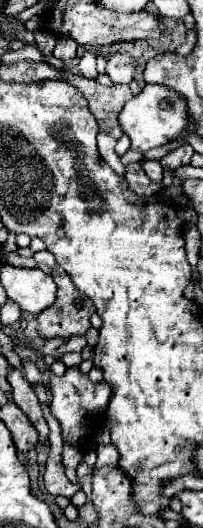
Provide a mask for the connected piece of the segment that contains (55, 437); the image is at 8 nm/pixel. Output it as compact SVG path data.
M37 383L37 385L35 385L35 393L37 393L44 419L50 429L50 450L45 466L45 475L43 475L43 485L45 485L45 489L47 489L51 495L71 497L71 495L75 495L81 487L79 487L79 485L73 485L73 483L67 479L67 475L65 475L65 467L63 467L62 463L64 440L60 424L51 414L48 405L49 391L47 391L47 387L45 387L43 383Z

